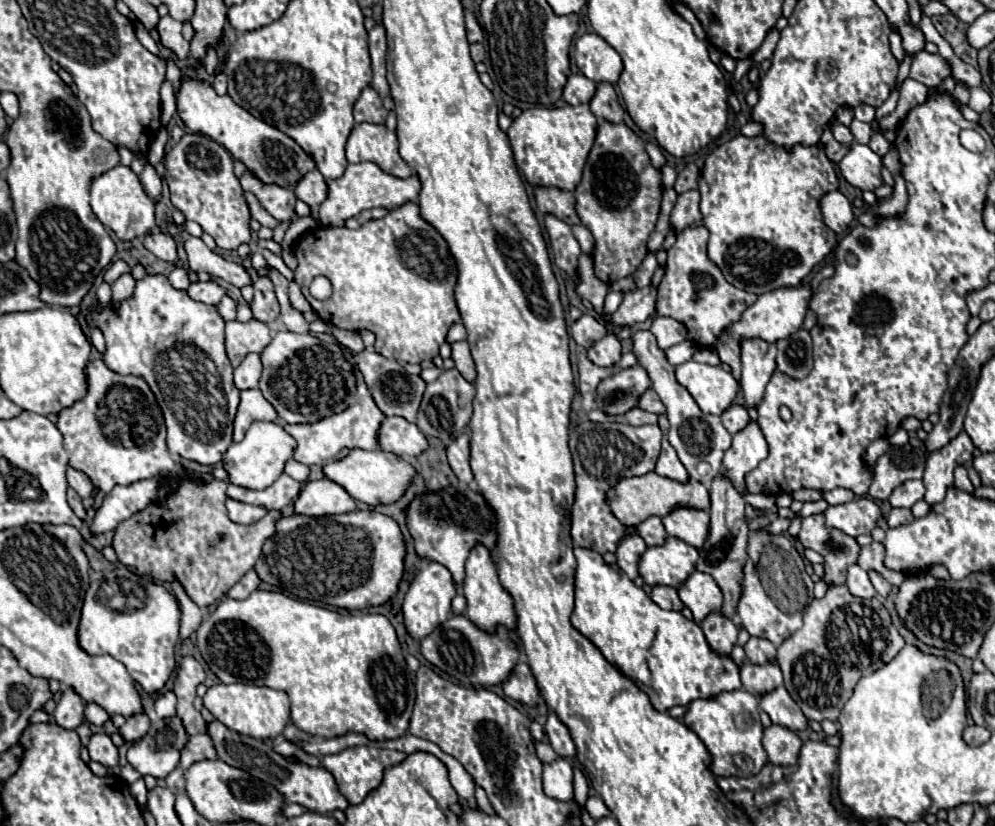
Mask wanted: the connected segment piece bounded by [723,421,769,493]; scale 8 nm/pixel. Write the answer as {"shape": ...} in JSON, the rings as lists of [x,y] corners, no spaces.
{"shape":[[[749,421],[745,429],[733,435],[733,445],[727,449],[723,457],[723,467],[731,483],[741,491],[745,491],[745,475],[755,469],[769,453],[767,441],[761,433],[761,427],[755,421]]]}

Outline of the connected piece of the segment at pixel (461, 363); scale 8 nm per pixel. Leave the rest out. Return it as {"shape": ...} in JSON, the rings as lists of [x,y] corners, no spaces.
{"shape":[[[459,341],[459,343],[453,343],[451,345],[453,349],[453,361],[455,361],[455,367],[457,371],[469,381],[473,383],[475,377],[477,377],[477,371],[475,371],[475,363],[473,363],[473,357],[471,357],[471,349],[469,349],[469,343],[467,341]]]}

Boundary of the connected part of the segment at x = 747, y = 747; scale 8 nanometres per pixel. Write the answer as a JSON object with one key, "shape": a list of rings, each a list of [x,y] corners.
{"shape":[[[743,689],[693,701],[683,717],[683,723],[695,731],[709,749],[713,757],[711,771],[717,777],[751,777],[767,763],[767,753],[761,745],[763,725],[759,721],[759,699]]]}

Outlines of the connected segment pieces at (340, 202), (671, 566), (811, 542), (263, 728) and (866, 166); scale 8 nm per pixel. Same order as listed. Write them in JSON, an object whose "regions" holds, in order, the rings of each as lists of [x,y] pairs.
{"regions":[[[[369,161],[347,165],[345,173],[339,179],[327,181],[327,185],[329,185],[329,197],[323,205],[319,205],[319,221],[325,227],[343,227],[343,223],[349,217],[355,217],[365,209],[373,209],[373,207],[395,209],[407,201],[417,199],[421,191],[421,181],[415,173],[409,179],[399,179],[395,175],[381,171],[375,163]]],[[[667,537],[665,545],[649,547],[639,565],[639,573],[647,585],[667,585],[679,587],[695,571],[699,553],[695,547],[683,543],[681,539]]],[[[809,515],[801,521],[801,531],[797,539],[803,547],[809,547],[823,555],[825,565],[835,569],[835,575],[825,575],[823,581],[827,585],[845,585],[847,567],[857,563],[859,557],[859,543],[855,537],[845,535],[839,529],[831,529],[825,525],[825,515]]],[[[243,683],[213,685],[207,689],[203,703],[217,721],[227,725],[229,729],[235,729],[237,733],[251,735],[257,739],[273,739],[281,735],[281,731],[289,721],[289,707],[291,707],[285,691],[275,691],[269,687],[257,687],[257,685],[243,685]]],[[[857,143],[849,147],[849,153],[839,163],[841,175],[853,187],[859,187],[863,191],[875,191],[879,185],[883,185],[881,167],[883,167],[881,157],[873,153],[867,145]]]]}

